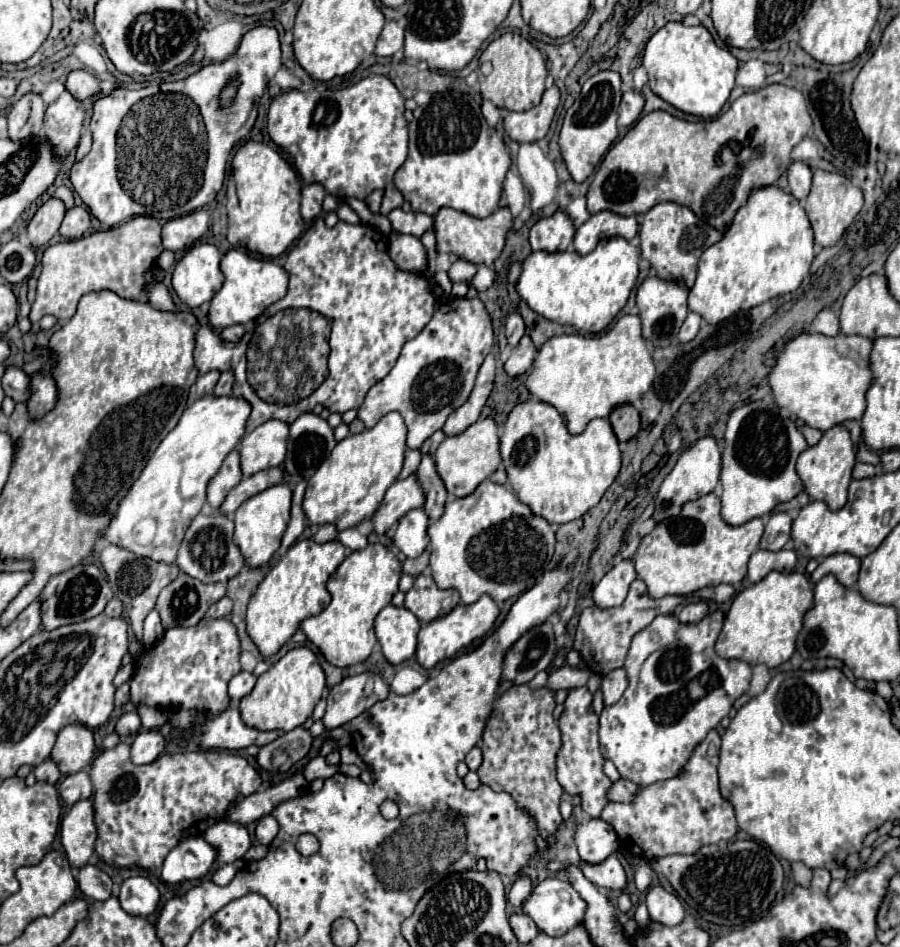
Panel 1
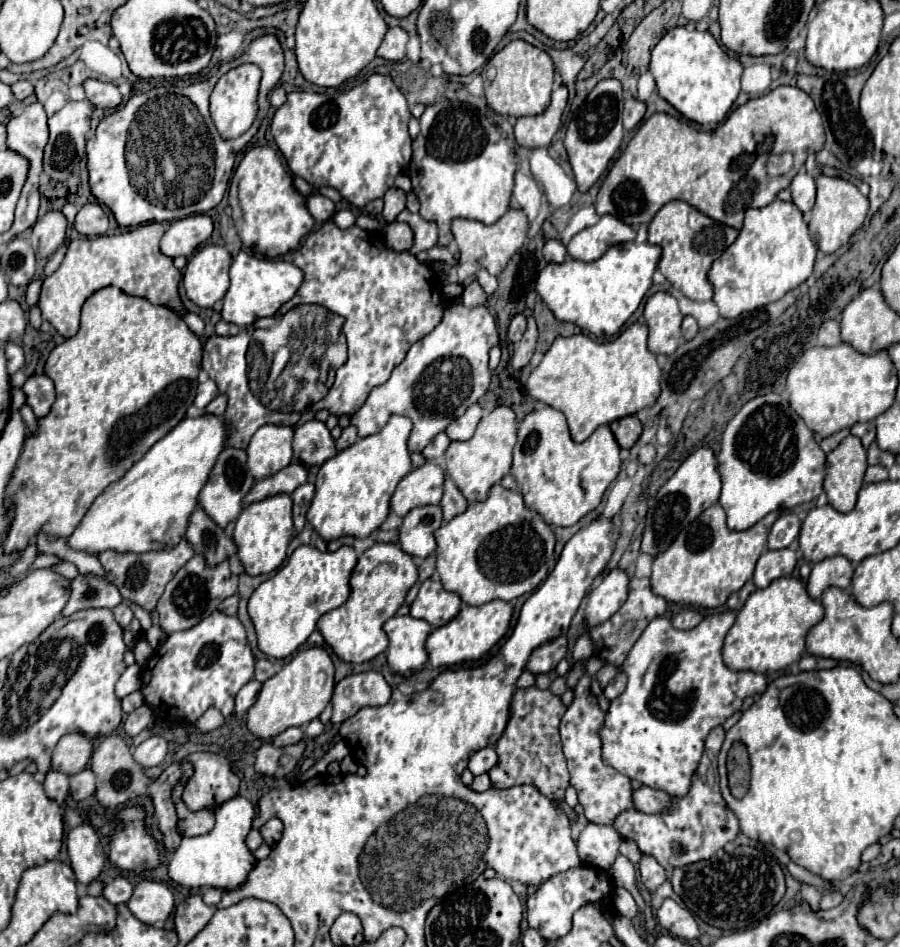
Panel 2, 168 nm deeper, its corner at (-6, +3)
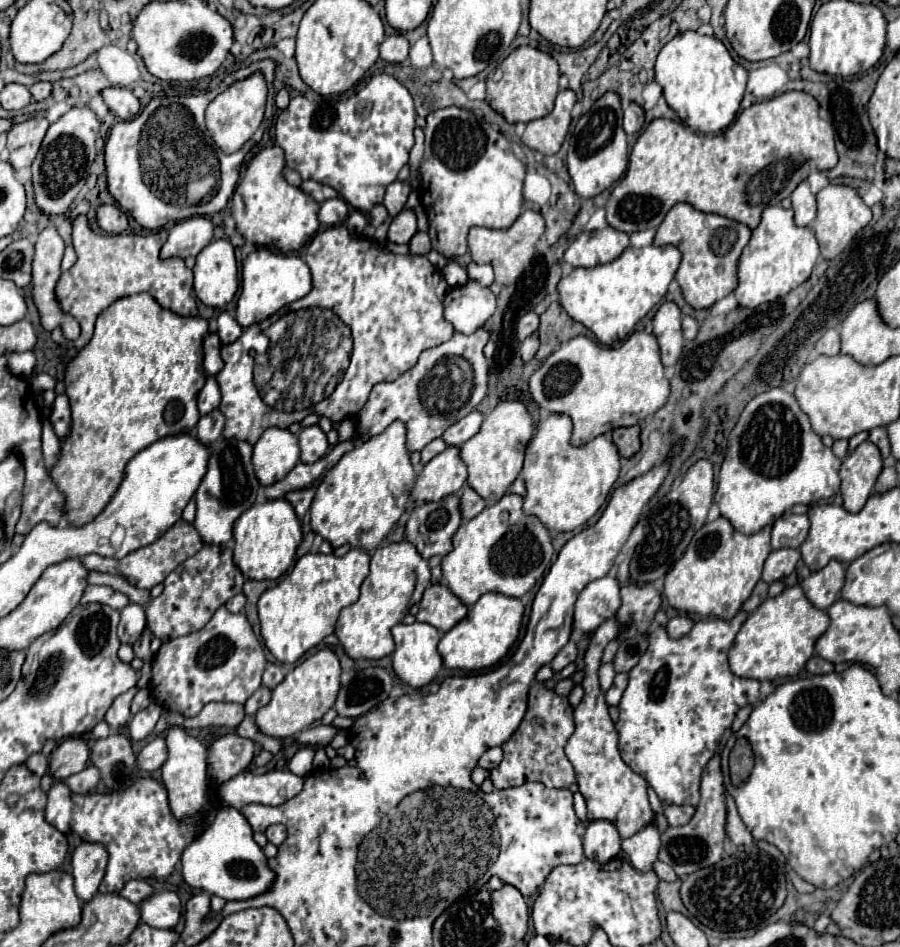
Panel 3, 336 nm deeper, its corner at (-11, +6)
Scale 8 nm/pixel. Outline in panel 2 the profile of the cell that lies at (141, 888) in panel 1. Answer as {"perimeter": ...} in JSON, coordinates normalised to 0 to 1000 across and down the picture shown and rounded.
{"perimeter":[[[156,930],[142,951],[142,960],[162,977],[178,977],[193,960],[191,943],[173,930]]]}

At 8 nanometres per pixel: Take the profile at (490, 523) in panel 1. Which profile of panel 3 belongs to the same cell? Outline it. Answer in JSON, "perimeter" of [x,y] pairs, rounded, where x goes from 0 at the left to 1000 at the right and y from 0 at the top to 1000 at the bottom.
{"perimeter":[[[561,522],[552,532],[541,534],[506,562],[503,583],[492,587],[490,600],[499,623],[517,640],[526,640],[539,625],[579,631],[603,610],[612,596],[612,587],[614,577],[608,558],[597,547],[581,543],[579,524]]]}

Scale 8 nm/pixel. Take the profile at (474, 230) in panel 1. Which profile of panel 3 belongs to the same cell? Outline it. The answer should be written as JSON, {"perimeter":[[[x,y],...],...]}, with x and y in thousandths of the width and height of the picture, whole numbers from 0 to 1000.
{"perimeter":[[[581,222],[574,234],[563,243],[526,241],[521,245],[521,266],[528,279],[546,279],[550,285],[550,298],[554,302],[570,300],[588,281],[594,270],[594,258],[606,245],[606,232],[594,222]]]}

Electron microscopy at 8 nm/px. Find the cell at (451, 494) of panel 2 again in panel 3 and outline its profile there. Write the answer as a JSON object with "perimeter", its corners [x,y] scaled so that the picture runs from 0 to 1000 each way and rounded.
{"perimeter":[[[517,515],[512,520],[512,541],[514,541],[514,549],[523,549],[528,547],[537,536],[541,534],[541,530],[526,517],[526,515]]]}

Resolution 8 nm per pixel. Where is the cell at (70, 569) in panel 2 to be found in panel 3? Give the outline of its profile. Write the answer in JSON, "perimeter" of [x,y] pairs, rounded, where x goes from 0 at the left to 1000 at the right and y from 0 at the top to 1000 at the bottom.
{"perimeter":[[[226,577],[217,587],[208,589],[201,598],[197,598],[186,610],[183,610],[183,621],[174,631],[168,631],[163,623],[154,623],[146,617],[139,615],[134,608],[123,608],[123,606],[112,606],[112,604],[101,604],[99,606],[99,617],[117,617],[123,619],[137,627],[143,629],[146,636],[152,636],[161,642],[163,650],[163,663],[170,667],[172,674],[177,676],[188,676],[197,672],[206,672],[212,667],[223,665],[239,644],[248,640],[254,631],[268,625],[272,610],[266,604],[266,600],[259,596],[259,583],[250,577]]]}

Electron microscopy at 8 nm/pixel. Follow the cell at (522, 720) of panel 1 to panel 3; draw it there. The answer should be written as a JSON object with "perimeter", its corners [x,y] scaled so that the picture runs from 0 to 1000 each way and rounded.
{"perimeter":[[[592,720],[588,729],[588,746],[581,762],[572,775],[559,786],[559,805],[546,813],[546,826],[550,832],[579,830],[583,826],[597,824],[608,832],[632,832],[639,826],[637,809],[630,803],[626,790],[637,775],[637,748],[628,735],[617,733],[601,720]]]}

